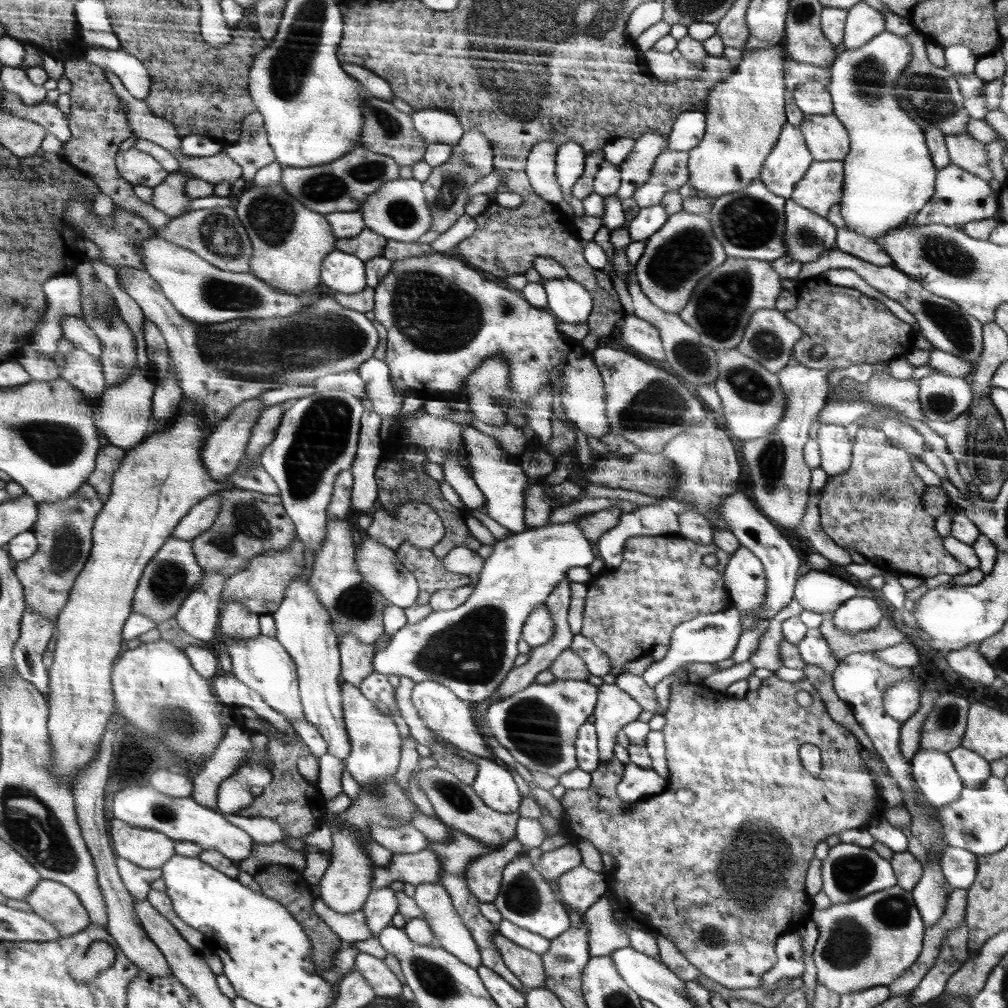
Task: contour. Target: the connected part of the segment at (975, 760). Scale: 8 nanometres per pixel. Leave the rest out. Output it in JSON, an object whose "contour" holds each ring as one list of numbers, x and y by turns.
{"contour":[[953,748,947,752,955,766,956,772,960,774,965,786,976,787,991,775,990,764,986,762,983,756,969,748]]}

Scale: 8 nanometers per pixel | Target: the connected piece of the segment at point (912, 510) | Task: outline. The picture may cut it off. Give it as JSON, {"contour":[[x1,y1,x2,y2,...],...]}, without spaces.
{"contour":[[860,427,855,437,855,452,854,458,852,459,852,464,846,472,842,474,830,475,827,480,826,486,821,491,821,497,819,499,819,517,821,522,822,530,836,543,838,546,841,546,844,550,854,549,856,552,864,555,867,561,874,566,878,566,886,573,898,573,918,575,922,578,936,576,937,574,950,574,950,575,961,575,965,572,968,572,970,569,965,564,958,562,954,556,952,556,944,547,943,547,943,536,940,536,935,529,935,520,934,516,930,516,925,510,923,505,923,496,924,491,927,486,922,481,921,478,918,478,918,475,914,474,912,466,910,466,910,458,912,456,910,452,906,452,903,448,896,446,891,443,888,437,884,433,878,431,875,427]]}

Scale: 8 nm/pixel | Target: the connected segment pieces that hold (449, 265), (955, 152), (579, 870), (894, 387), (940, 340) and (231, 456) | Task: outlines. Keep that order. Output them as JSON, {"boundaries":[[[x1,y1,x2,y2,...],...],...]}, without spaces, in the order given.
{"boundaries":[[[428,253,411,256,394,262,391,271,375,287,375,319,387,332,387,347,384,362,390,369,391,379,400,396,409,391,425,395,440,395,449,398,464,392,466,378,489,356,502,355,510,369,512,394,522,401,536,396,539,390,548,389,553,396,554,386,560,384,561,406,565,416,580,432,594,438,608,435,608,416,605,407,605,384,602,372,598,372,595,360,592,364,582,364,586,352,576,340,576,348,570,348,572,342,566,335,558,334,558,322,553,314,532,308,524,298,506,290,494,282,482,278,472,266,443,253]],[[968,133,945,135,944,140,946,148,948,148,950,164,978,176,981,180,992,180,992,172,986,166,988,165,988,156,986,156,984,142,975,140]],[[578,865,571,868,558,878,558,886,564,906,570,906,572,910,583,915,606,890,606,878,604,873,589,869,586,865]],[[874,372,868,383,859,383,859,390,860,394,866,396,866,402,870,402,870,404,886,406,914,420,924,421,926,419,919,400,918,379,898,380,887,372]],[[830,248,825,250,814,262,802,263,798,280,821,277,827,270,834,268,849,268,857,272,859,276,867,283,882,292,885,296,899,302,914,316,917,320,916,327,926,337,926,340,932,344,934,349,938,349,954,356,959,356,976,363,983,352,983,324,976,317,956,304,953,300,944,299,935,293,928,292,922,285,907,273,903,273,893,264,888,266,876,266,870,264,853,254,842,252,838,249]],[[260,399,245,400,234,408,228,418,216,428,215,434,206,440,207,446,203,450,203,459,215,481,223,482,223,478,238,470,240,462,244,459,252,429,255,428,256,422,264,410,265,406]]]}

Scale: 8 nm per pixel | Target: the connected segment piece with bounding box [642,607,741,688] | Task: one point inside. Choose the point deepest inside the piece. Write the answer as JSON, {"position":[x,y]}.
{"position":[713,637]}

